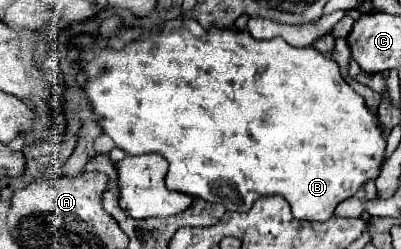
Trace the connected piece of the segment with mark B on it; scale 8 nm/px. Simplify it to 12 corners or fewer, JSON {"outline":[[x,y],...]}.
{"outline":[[173,19],[75,39],[167,189],[327,221],[383,127],[315,47]]}

